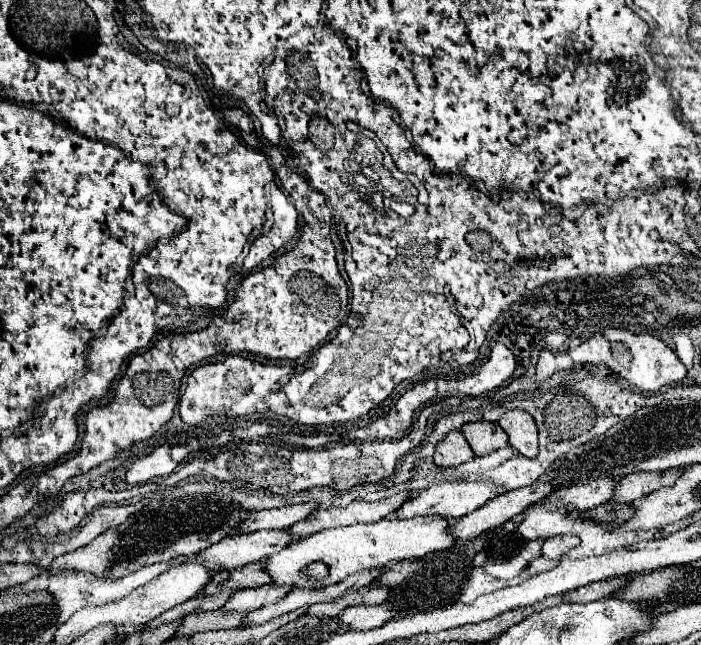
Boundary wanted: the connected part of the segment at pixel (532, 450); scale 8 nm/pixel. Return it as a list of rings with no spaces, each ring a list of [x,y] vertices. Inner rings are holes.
[[[507,411],[501,419],[499,425],[505,429],[509,435],[509,443],[525,457],[535,457],[537,455],[537,425],[535,419],[527,411]]]

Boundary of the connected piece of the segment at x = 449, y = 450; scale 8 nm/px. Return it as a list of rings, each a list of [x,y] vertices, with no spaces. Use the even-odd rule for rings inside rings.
[[[451,431],[435,445],[435,463],[439,467],[455,467],[473,459],[473,451],[461,431]]]

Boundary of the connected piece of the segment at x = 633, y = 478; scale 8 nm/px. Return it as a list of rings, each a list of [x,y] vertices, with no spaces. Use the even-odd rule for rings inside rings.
[[[679,467],[679,469],[661,471],[661,473],[631,473],[619,481],[611,501],[613,503],[633,503],[633,501],[649,495],[651,491],[673,485],[679,479],[681,471],[685,471],[685,469]]]

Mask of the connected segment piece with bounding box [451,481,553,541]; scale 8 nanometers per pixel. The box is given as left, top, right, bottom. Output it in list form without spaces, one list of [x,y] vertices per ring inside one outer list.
[[[535,481],[533,485],[519,487],[513,491],[505,491],[501,495],[497,495],[495,499],[491,499],[489,503],[485,503],[485,507],[479,507],[477,511],[455,521],[451,525],[453,527],[451,533],[461,541],[475,539],[475,537],[483,535],[485,531],[495,529],[495,527],[503,525],[505,521],[513,519],[515,515],[523,513],[529,505],[537,503],[543,497],[549,497],[551,493],[553,493],[553,487],[549,483],[541,483],[541,481]]]

